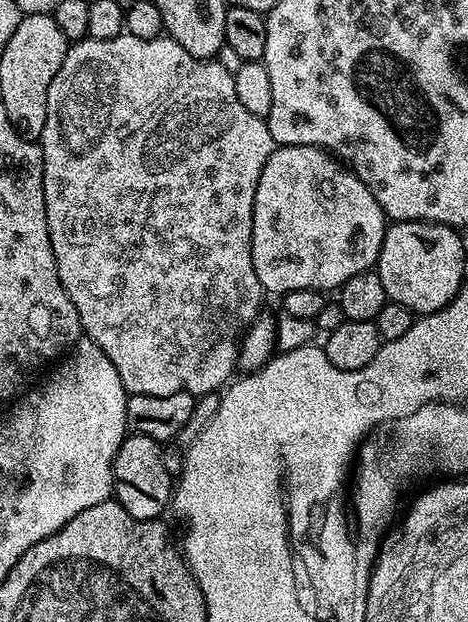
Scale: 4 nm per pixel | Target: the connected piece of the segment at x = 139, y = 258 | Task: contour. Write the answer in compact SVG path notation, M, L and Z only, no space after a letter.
M125 32L110 40L87 37L83 42L71 43L46 96L46 128L42 128L38 145L44 154L46 224L58 276L78 312L81 331L110 356L110 364L118 368L118 376L129 394L170 396L179 390L193 396L217 393L233 377L232 369L237 369L240 356L241 335L261 313L260 305L266 299L264 285L258 280L258 272L254 272L252 213L254 192L274 143L267 121L238 104L232 76L218 60L196 59L169 36L138 40L138 36Z

